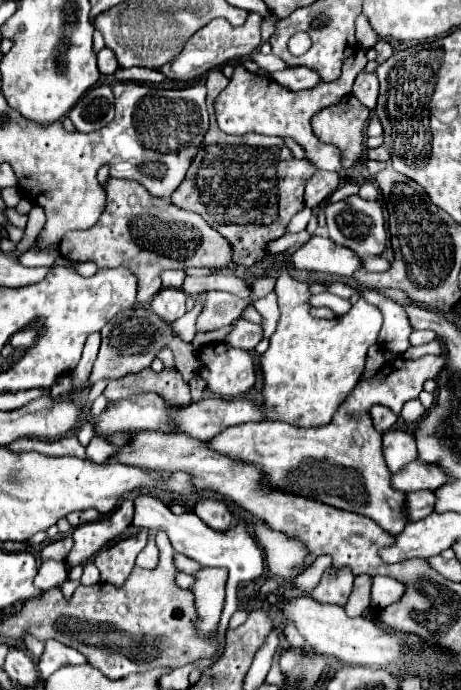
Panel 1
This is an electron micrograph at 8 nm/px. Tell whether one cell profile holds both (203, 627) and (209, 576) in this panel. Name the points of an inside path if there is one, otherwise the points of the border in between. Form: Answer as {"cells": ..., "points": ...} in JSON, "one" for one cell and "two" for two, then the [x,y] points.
{"cells":"one","points":[[210,602]]}

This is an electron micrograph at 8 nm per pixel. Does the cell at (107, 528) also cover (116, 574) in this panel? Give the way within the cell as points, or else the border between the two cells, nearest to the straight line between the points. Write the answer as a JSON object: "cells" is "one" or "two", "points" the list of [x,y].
{"cells":"two","points":[[92,561],[93,556],[98,551],[101,551],[104,547],[107,547],[109,544],[112,544],[113,542],[115,542],[115,540],[119,539]]}

